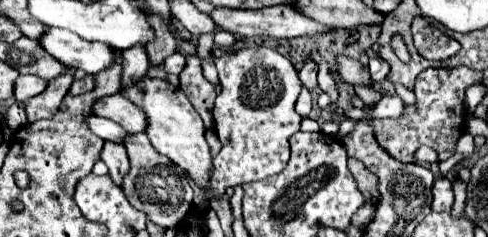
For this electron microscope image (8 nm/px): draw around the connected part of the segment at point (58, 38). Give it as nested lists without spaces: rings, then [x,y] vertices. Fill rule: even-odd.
[[[47,28],[37,42],[57,62],[73,66],[77,70],[85,70],[87,74],[97,74],[113,62],[111,46],[103,42],[83,40],[69,30]]]

